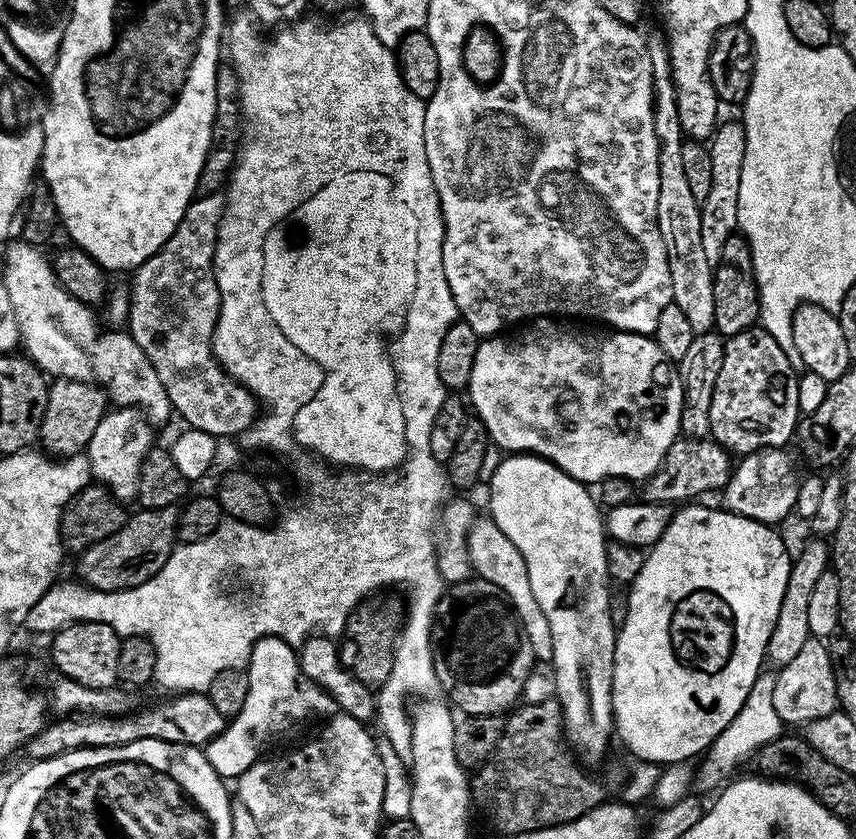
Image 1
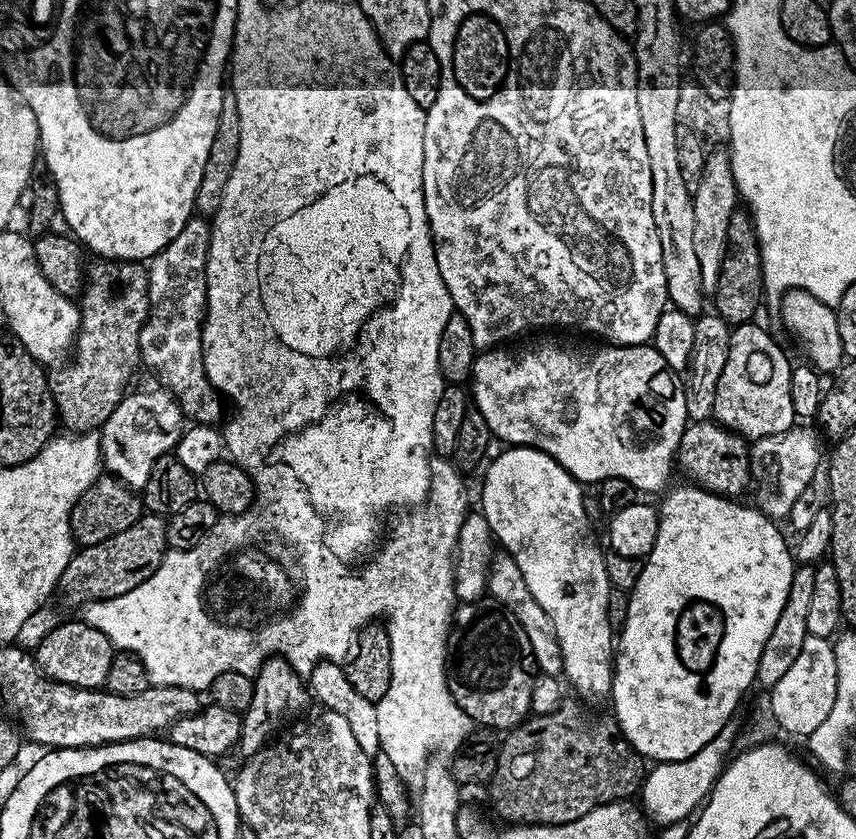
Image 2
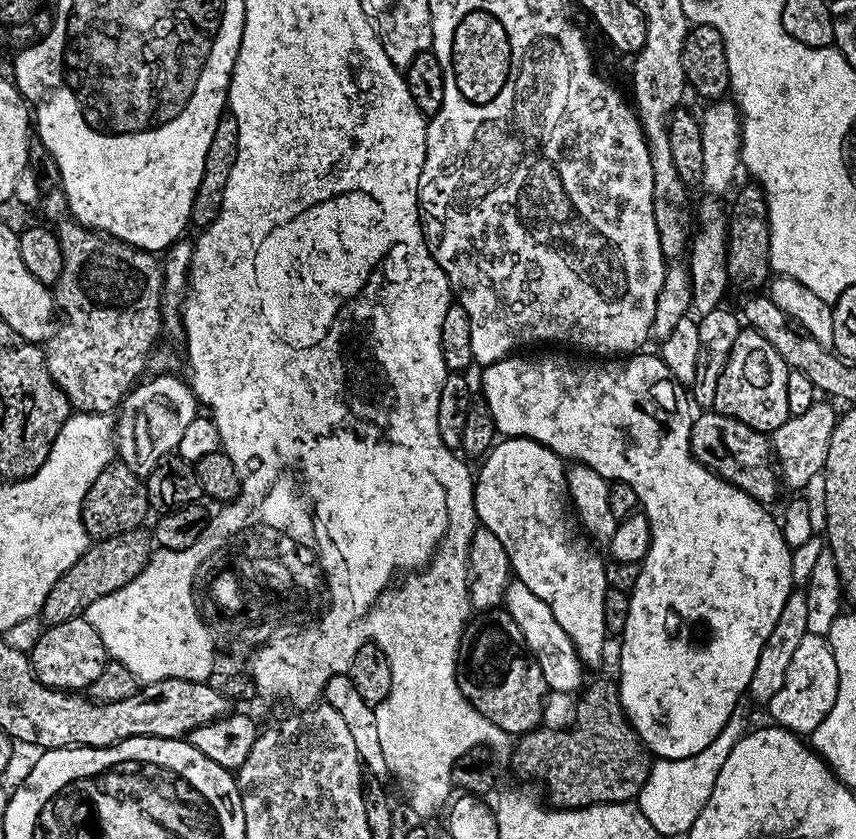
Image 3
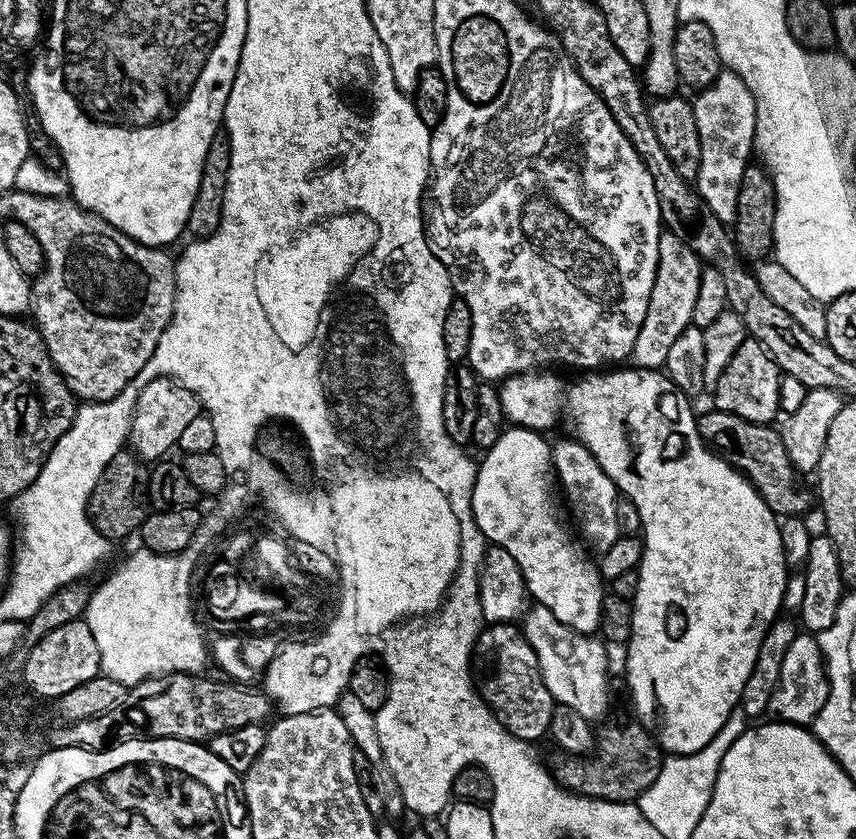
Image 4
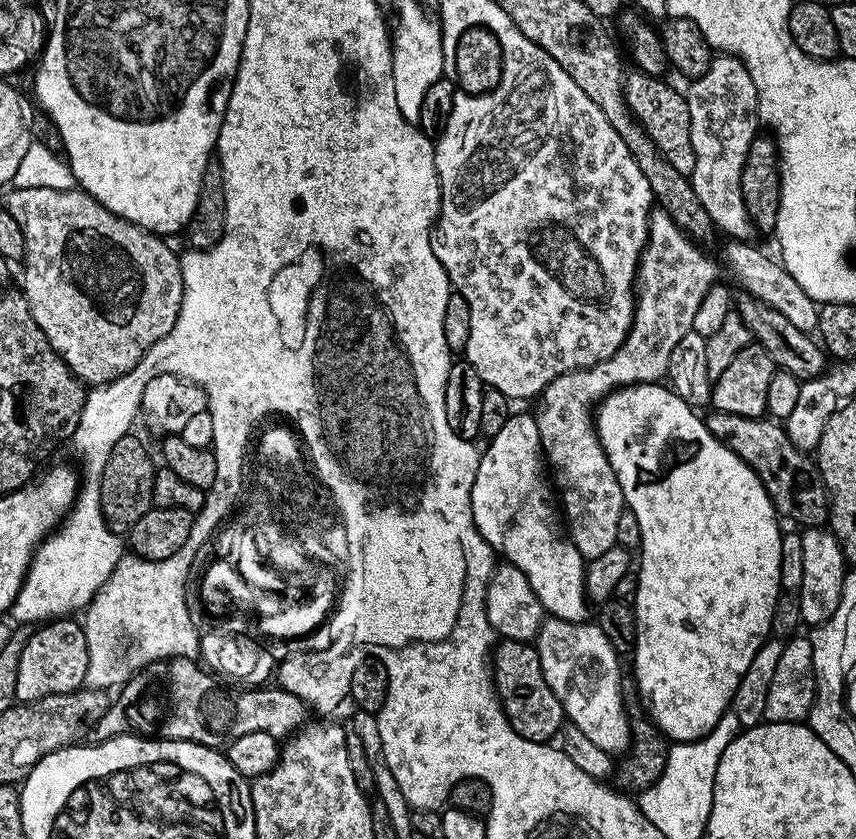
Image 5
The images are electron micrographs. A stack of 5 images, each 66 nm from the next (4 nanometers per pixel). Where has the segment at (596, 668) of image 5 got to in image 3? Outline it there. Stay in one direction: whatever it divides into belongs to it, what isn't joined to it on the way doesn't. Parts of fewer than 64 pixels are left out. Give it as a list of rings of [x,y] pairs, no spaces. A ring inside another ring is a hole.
[[[515,578],[508,581],[508,589],[504,591],[503,611],[518,622],[518,630],[522,630],[522,638],[526,638],[528,655],[533,656],[542,670],[542,678],[546,678],[549,689],[554,692],[579,693],[585,687],[584,672],[586,665],[580,661],[574,642],[562,626],[558,626],[558,618],[554,618],[554,610],[530,590],[521,580]]]

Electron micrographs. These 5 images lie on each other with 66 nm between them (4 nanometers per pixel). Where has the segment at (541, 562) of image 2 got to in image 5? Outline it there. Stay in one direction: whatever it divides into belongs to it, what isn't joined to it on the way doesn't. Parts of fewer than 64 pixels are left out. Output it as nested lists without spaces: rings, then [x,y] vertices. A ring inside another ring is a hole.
[[[509,415],[506,426],[491,436],[487,444],[488,449],[480,452],[478,474],[471,490],[476,528],[492,552],[504,555],[501,557],[507,563],[526,574],[530,590],[538,594],[538,602],[542,602],[549,617],[575,624],[587,621],[590,601],[584,591],[586,561],[566,535],[558,500],[546,475],[535,415]]]

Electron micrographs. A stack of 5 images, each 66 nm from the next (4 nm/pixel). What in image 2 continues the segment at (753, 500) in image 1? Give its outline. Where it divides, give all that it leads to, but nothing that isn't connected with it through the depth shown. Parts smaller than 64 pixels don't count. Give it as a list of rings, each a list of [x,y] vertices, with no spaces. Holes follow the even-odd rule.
[[[793,426],[787,432],[777,436],[767,436],[761,440],[751,441],[750,455],[752,458],[752,484],[756,488],[755,507],[767,516],[786,518],[794,506],[795,500],[803,492],[813,487],[812,479],[816,471],[821,471],[820,440],[821,437],[808,428]]]

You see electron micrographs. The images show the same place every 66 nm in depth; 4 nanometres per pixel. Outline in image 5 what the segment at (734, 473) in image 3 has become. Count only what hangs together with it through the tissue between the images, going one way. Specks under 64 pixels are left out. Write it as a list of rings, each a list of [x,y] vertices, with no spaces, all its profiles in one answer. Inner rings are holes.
[[[709,411],[706,423],[710,434],[718,438],[746,466],[750,466],[758,474],[764,489],[772,499],[777,513],[785,521],[793,520],[804,528],[824,528],[828,524],[828,491],[816,469],[816,461],[809,453],[802,451],[794,442],[790,442],[787,427],[781,426],[771,418],[757,418],[755,416],[739,416],[729,412]]]

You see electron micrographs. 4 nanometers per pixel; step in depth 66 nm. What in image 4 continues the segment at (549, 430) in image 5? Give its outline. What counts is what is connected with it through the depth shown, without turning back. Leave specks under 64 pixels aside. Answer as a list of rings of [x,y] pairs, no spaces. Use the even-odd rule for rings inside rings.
[[[664,230],[660,233],[658,246],[658,270],[654,278],[654,290],[650,294],[650,306],[646,310],[646,318],[642,322],[642,330],[638,330],[638,338],[632,347],[631,363],[637,368],[664,368],[666,354],[670,346],[674,346],[674,338],[682,334],[692,324],[694,301],[698,299],[698,282],[702,271],[702,261],[696,256],[688,244],[683,244],[674,233]],[[575,438],[552,444],[552,467],[556,469],[556,479],[562,489],[567,511],[574,524],[576,519],[578,532],[580,527],[579,535],[583,543],[596,554],[610,550],[621,535],[616,521],[618,489],[615,482],[609,478],[606,470],[602,470],[602,466],[598,466],[590,450],[586,450],[586,446]]]

